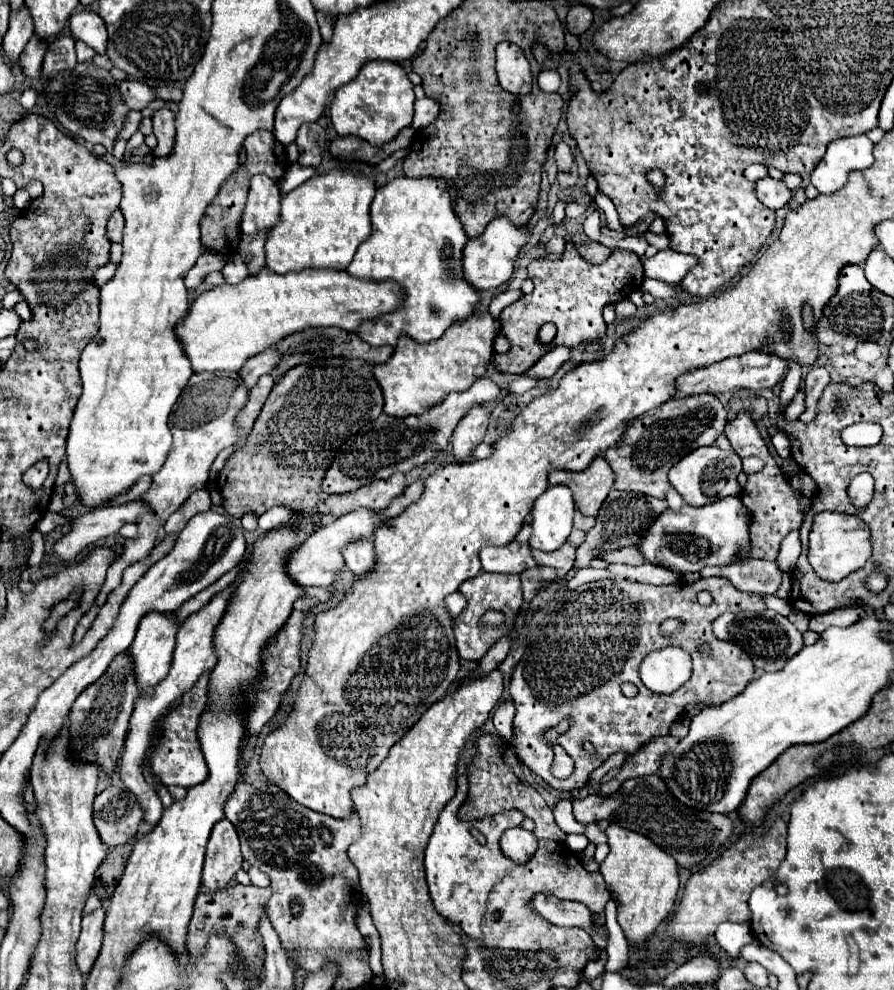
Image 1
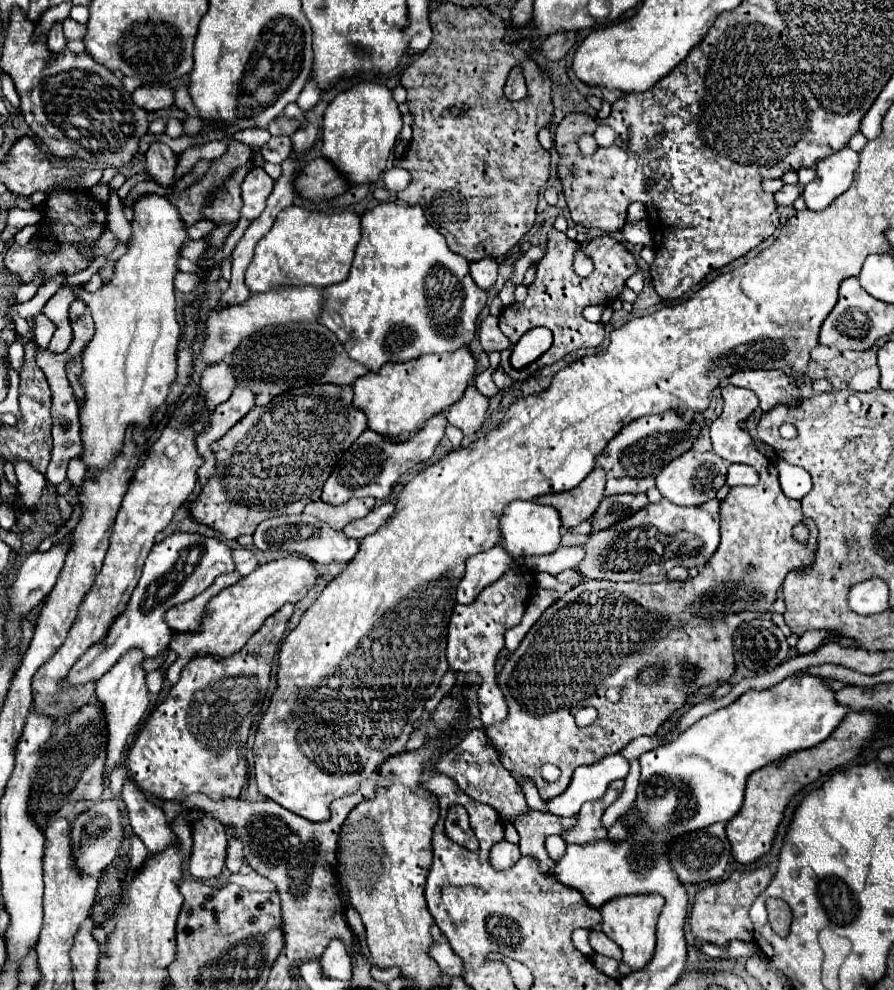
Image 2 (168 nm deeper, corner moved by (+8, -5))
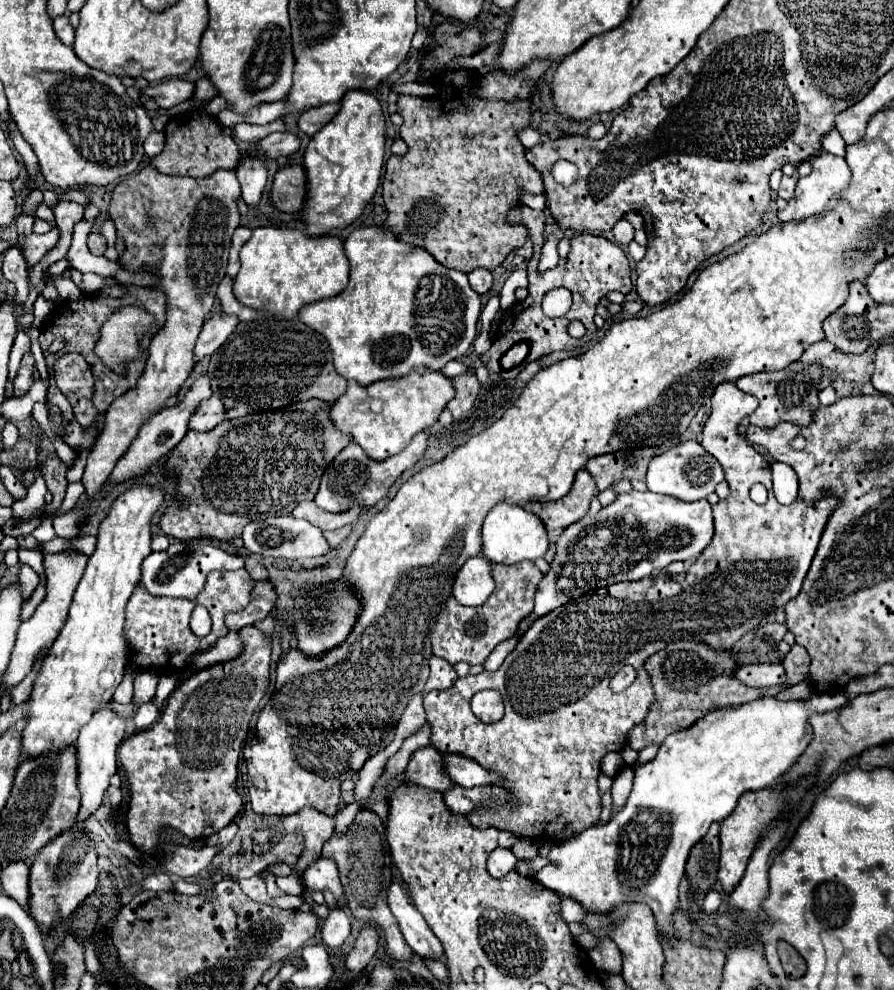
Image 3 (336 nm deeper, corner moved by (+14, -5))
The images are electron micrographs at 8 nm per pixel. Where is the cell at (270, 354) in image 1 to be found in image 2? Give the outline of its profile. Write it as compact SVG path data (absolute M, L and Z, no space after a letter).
M226 362L208 366L200 378L200 396L206 410L212 410L216 404L226 402L234 386L234 376L230 376L230 366L226 366Z

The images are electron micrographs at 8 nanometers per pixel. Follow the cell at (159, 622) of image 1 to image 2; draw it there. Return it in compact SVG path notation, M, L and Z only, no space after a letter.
M138 650L126 652L114 664L114 668L110 668L96 684L96 702L102 704L102 712L106 716L106 728L108 728L104 774L110 774L120 764L120 758L126 748L126 740L138 728L138 724L148 708L148 690L146 690L146 680L144 680L146 672L140 666L142 660L144 660L142 652L138 652Z

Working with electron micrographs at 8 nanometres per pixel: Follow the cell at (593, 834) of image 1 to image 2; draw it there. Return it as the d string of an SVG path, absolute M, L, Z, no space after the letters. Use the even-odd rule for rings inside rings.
M612 782L612 786L608 786L606 794L598 800L586 802L578 812L578 824L574 824L570 830L562 832L562 838L566 844L584 844L590 840L600 840L606 838L606 828L602 826L600 818L604 814L604 810L620 796L622 792L622 784L620 782ZM616 786L616 788L612 788Z

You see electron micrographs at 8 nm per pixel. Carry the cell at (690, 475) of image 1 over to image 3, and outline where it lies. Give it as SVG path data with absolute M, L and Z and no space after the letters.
M694 440L682 442L682 444L662 452L662 454L658 454L650 462L648 474L646 474L646 486L648 486L650 492L668 494L668 496L674 496L674 498L684 500L684 502L694 502L694 500L706 498L708 494L714 492L714 486L722 480L724 480L724 470L718 464L718 460L714 456L710 456Z

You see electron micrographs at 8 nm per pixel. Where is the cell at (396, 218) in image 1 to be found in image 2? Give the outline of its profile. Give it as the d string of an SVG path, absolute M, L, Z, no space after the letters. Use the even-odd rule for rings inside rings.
M384 202L384 204L378 204L374 210L366 212L362 216L362 238L356 246L356 256L354 256L354 262L352 262L352 270L350 270L350 276L340 282L340 284L334 284L334 286L328 286L324 288L324 306L322 306L322 314L320 314L320 322L330 328L336 338L342 342L342 346L346 348L350 360L354 362L360 362L364 364L370 372L378 372L386 362L408 362L408 360L416 360L424 354L438 354L438 352L456 352L458 348L462 346L470 346L470 342L474 340L476 336L476 320L478 320L478 314L484 310L486 306L486 300L488 300L488 292L478 288L470 276L470 268L468 268L468 262L462 260L462 256L450 252L446 248L446 240L442 234L438 234L434 228L430 228L426 224L426 218L424 218L424 212L420 206L398 206L396 202ZM336 312L340 314L344 326L336 326Z

